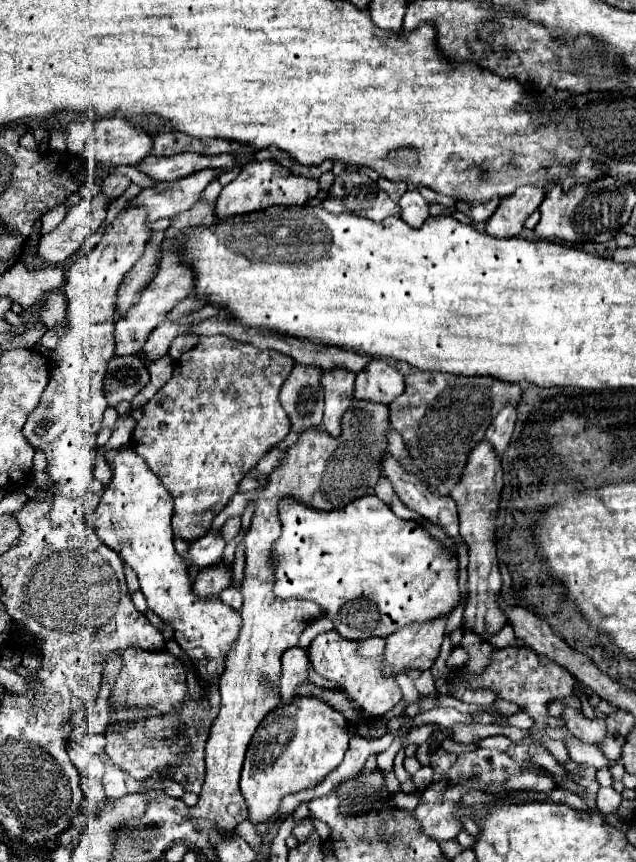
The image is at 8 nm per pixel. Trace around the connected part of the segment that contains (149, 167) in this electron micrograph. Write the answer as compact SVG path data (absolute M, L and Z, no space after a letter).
M179 153L173 157L157 157L157 155L149 155L147 159L143 159L141 163L137 163L135 167L139 171L143 171L145 175L149 175L153 181L165 181L165 183L173 183L179 181L187 175L191 175L193 171L205 169L205 167L219 167L221 171L233 167L237 161L231 155L197 155L197 153Z

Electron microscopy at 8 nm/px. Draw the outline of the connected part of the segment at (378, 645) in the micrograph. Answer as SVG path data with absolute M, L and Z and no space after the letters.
M367 639L359 643L359 651L365 657L375 657L385 651L385 639Z

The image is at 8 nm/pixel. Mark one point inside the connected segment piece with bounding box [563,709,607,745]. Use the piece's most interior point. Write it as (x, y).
(591, 732)

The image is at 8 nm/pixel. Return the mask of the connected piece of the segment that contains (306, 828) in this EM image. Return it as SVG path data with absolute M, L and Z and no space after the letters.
M301 819L295 827L293 827L293 835L297 837L297 841L305 841L309 837L309 833L313 831L313 823L311 819Z

